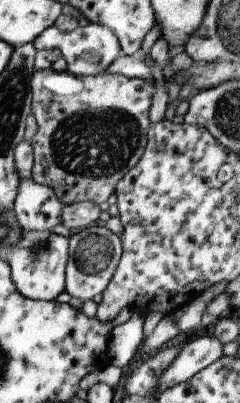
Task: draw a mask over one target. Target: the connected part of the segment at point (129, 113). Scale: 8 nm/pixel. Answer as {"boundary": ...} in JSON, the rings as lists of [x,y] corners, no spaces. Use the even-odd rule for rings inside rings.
{"boundary":[[[49,68],[33,71],[30,90],[31,113],[36,122],[36,133],[30,147],[34,153],[34,167],[46,167],[46,187],[54,191],[60,206],[79,202],[98,205],[107,201],[118,181],[138,163],[140,155],[144,153],[150,125],[147,112],[155,92],[154,81],[140,77],[130,79],[117,73],[78,77]]]}

